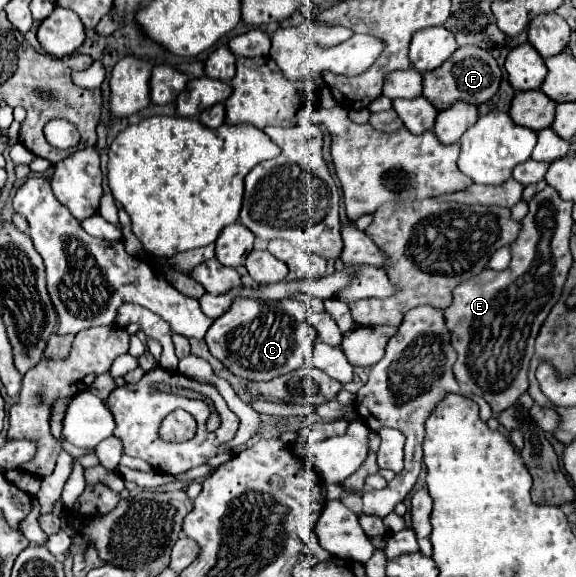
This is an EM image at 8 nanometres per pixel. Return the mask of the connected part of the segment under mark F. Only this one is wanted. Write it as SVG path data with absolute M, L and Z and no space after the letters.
M466 45L466 47L458 47L444 65L440 65L434 71L426 71L422 77L424 77L422 95L434 105L436 111L444 111L456 101L466 101L472 105L480 105L488 101L498 91L502 73L496 59L488 51L476 45Z

